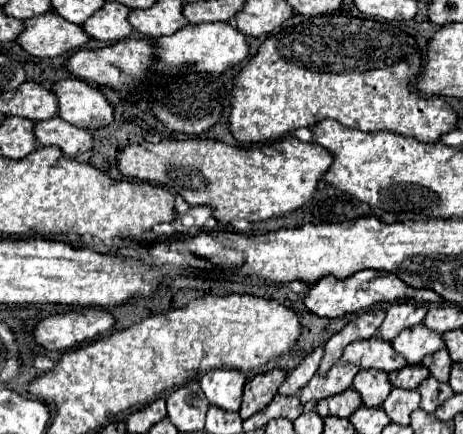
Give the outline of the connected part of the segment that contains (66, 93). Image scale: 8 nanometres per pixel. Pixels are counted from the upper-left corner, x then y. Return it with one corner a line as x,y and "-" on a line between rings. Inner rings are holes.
63,79
53,85
59,97
59,117
71,125
99,129
113,123
115,107
107,97
81,79

